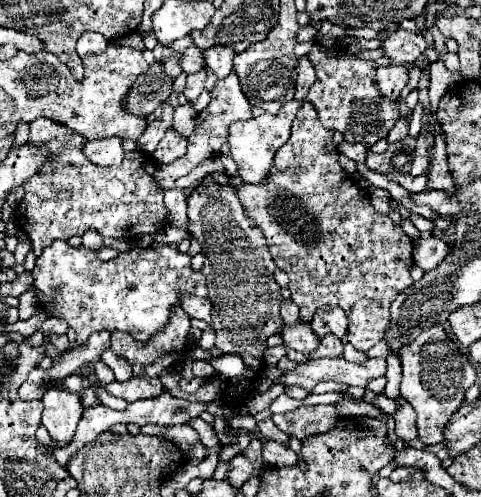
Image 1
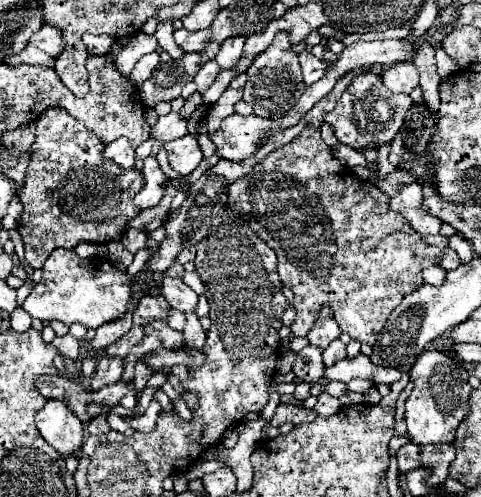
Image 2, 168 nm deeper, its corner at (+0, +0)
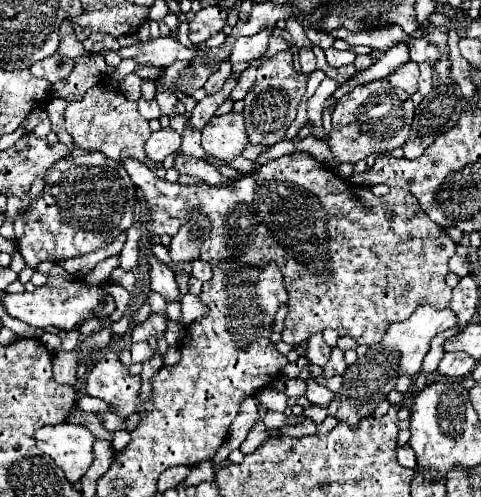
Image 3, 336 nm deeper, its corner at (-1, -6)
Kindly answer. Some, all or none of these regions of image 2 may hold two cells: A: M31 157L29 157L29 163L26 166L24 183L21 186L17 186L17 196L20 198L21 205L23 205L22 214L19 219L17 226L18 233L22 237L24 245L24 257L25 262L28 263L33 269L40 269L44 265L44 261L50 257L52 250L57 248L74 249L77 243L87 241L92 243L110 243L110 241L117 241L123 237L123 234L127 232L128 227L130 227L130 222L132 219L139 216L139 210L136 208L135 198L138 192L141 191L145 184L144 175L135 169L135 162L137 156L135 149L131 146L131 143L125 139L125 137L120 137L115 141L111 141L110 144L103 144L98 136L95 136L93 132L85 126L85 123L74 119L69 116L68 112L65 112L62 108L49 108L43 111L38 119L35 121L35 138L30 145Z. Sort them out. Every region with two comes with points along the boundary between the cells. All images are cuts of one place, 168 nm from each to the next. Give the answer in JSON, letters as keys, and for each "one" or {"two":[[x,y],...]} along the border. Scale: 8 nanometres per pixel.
{"A":{"two":[[104,144],[100,150],[100,155],[104,159],[111,160],[124,168],[134,168]]}}

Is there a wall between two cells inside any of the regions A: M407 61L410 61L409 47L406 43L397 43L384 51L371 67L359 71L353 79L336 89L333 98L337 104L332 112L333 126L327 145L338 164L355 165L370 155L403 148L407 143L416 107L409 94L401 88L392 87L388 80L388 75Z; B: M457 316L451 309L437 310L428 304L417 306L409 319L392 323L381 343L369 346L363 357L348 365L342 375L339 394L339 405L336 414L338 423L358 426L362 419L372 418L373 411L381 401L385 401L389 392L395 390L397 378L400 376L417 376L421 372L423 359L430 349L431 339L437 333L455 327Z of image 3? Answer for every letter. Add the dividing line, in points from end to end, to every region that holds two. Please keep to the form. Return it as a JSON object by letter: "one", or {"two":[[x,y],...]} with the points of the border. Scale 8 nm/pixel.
{"A":{"two":[[387,78],[376,78],[355,86],[336,100]]},"B":"one"}

